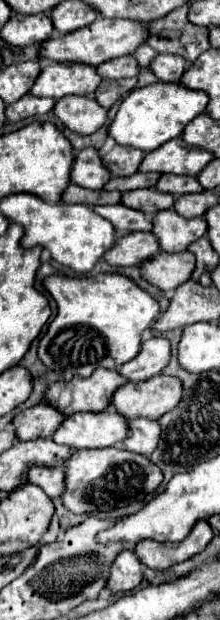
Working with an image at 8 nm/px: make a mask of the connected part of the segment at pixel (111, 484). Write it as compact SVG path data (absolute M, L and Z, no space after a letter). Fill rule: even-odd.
M96 448L96 450L76 450L64 464L66 492L62 494L62 504L74 514L96 514L108 512L116 506L126 506L132 502L144 502L162 482L162 472L146 456L128 452L124 448Z

